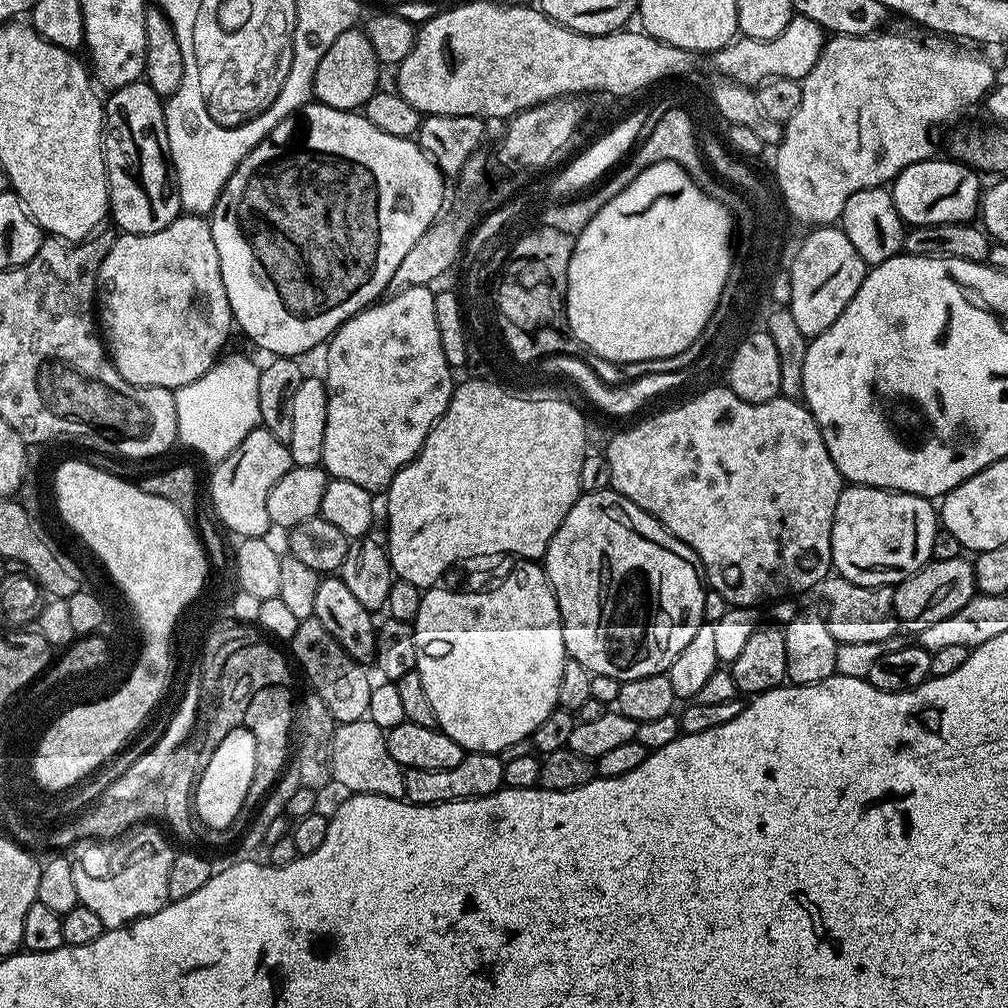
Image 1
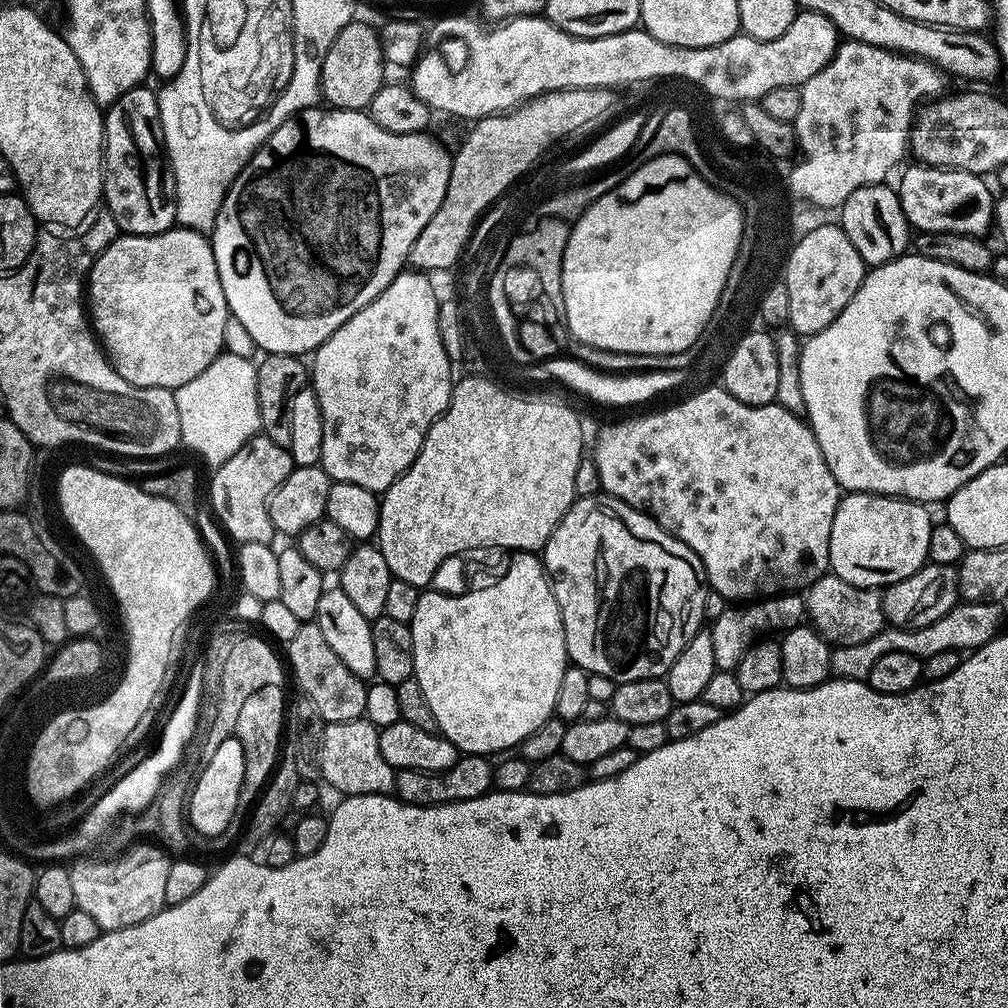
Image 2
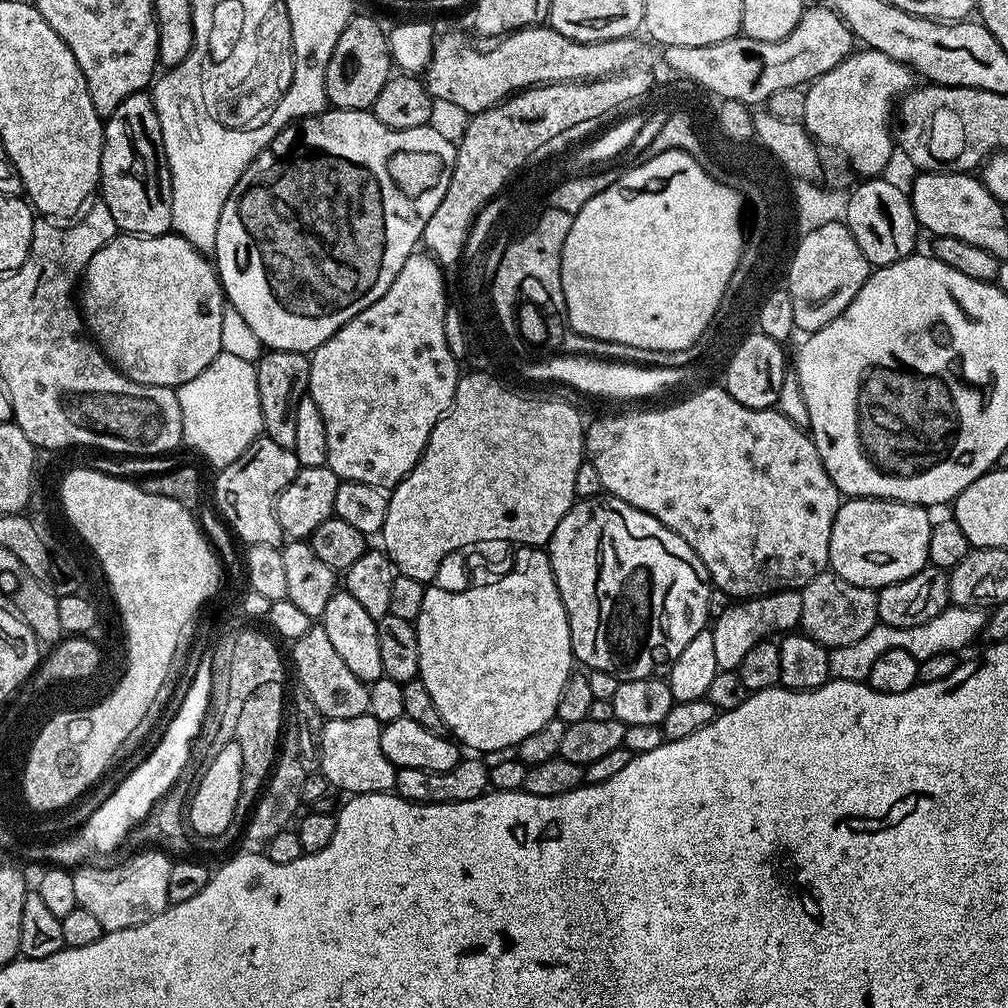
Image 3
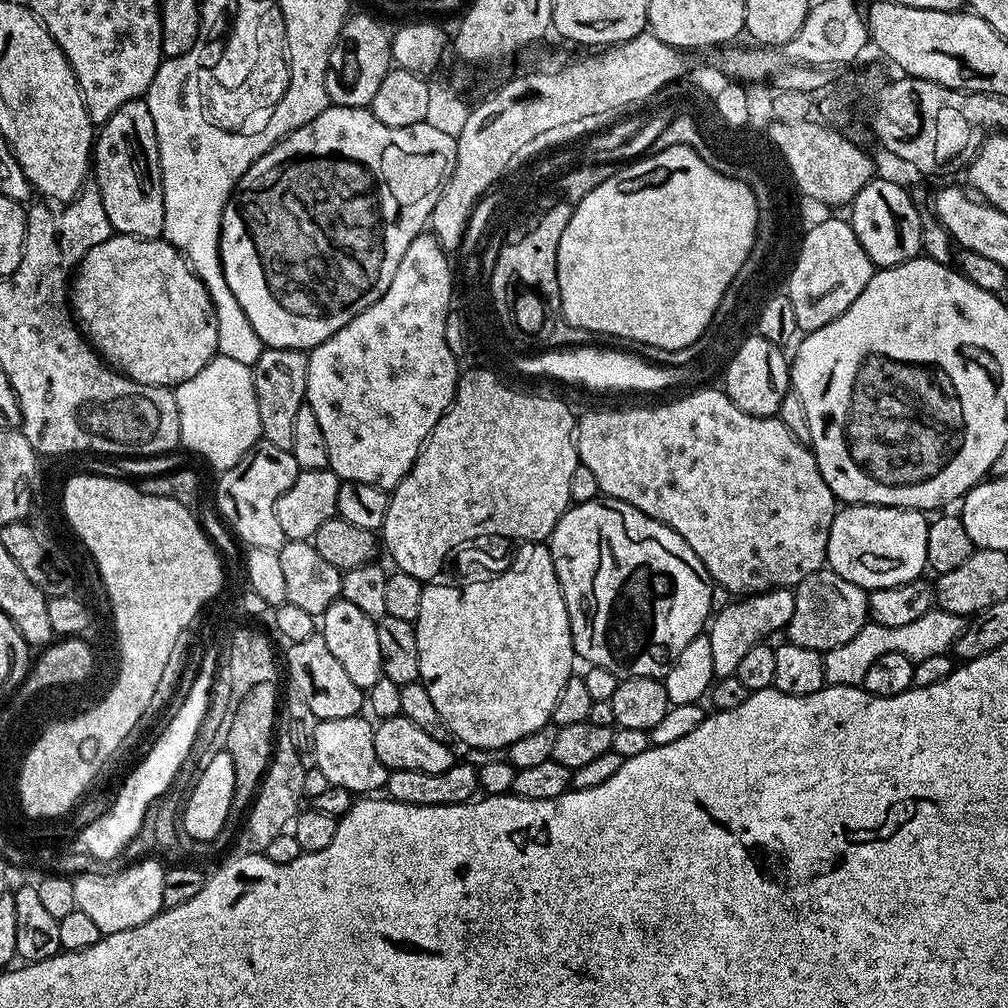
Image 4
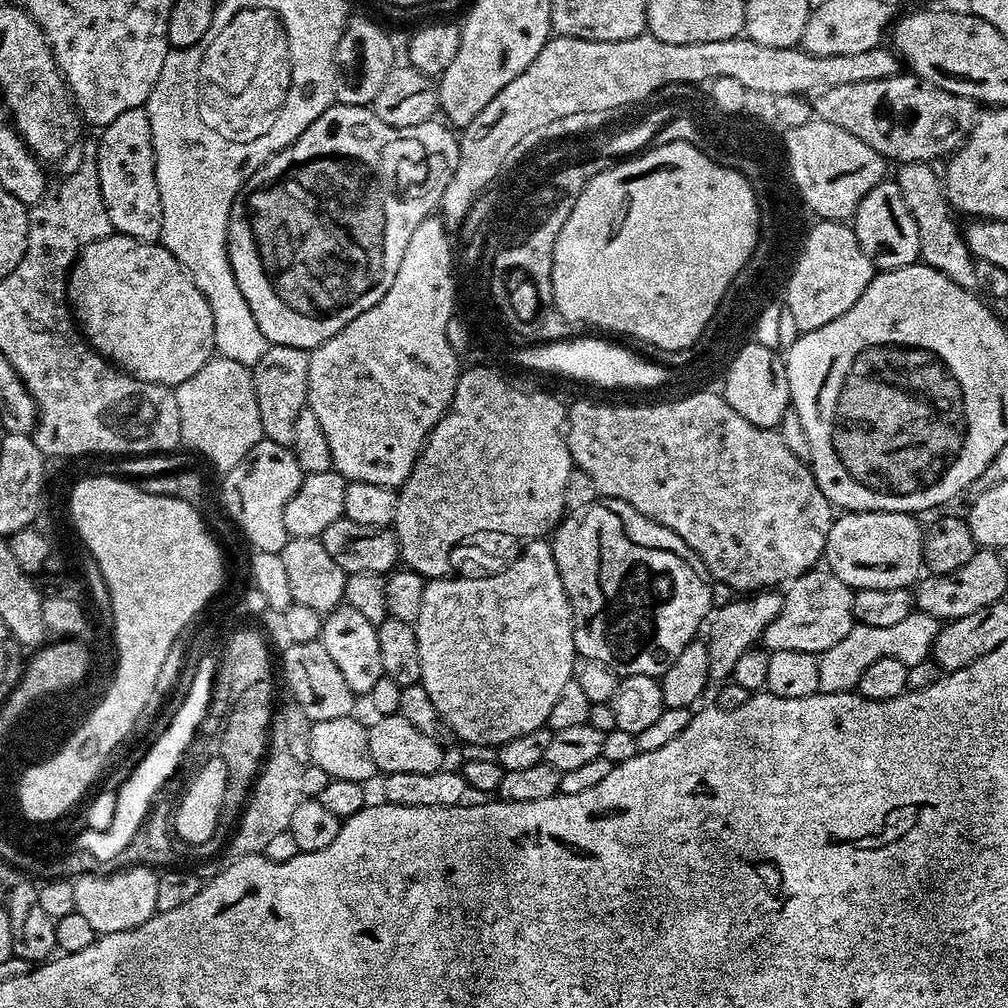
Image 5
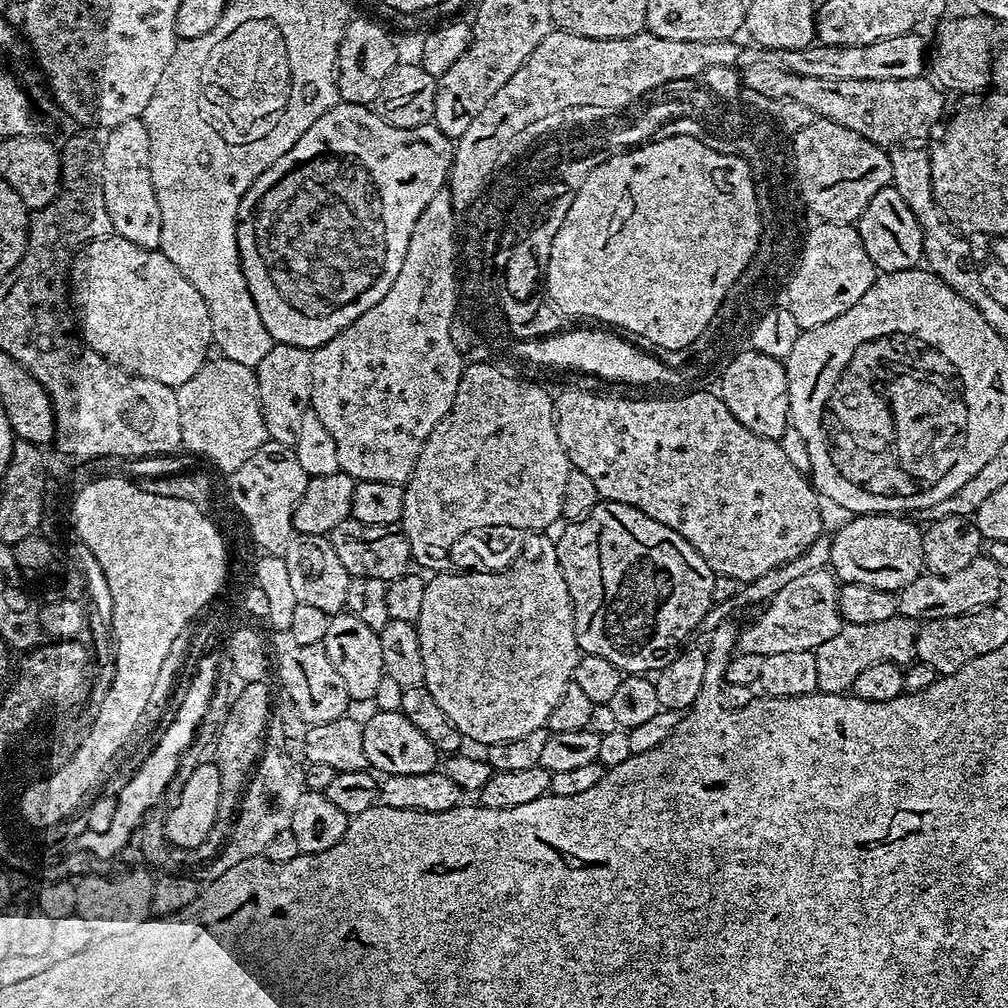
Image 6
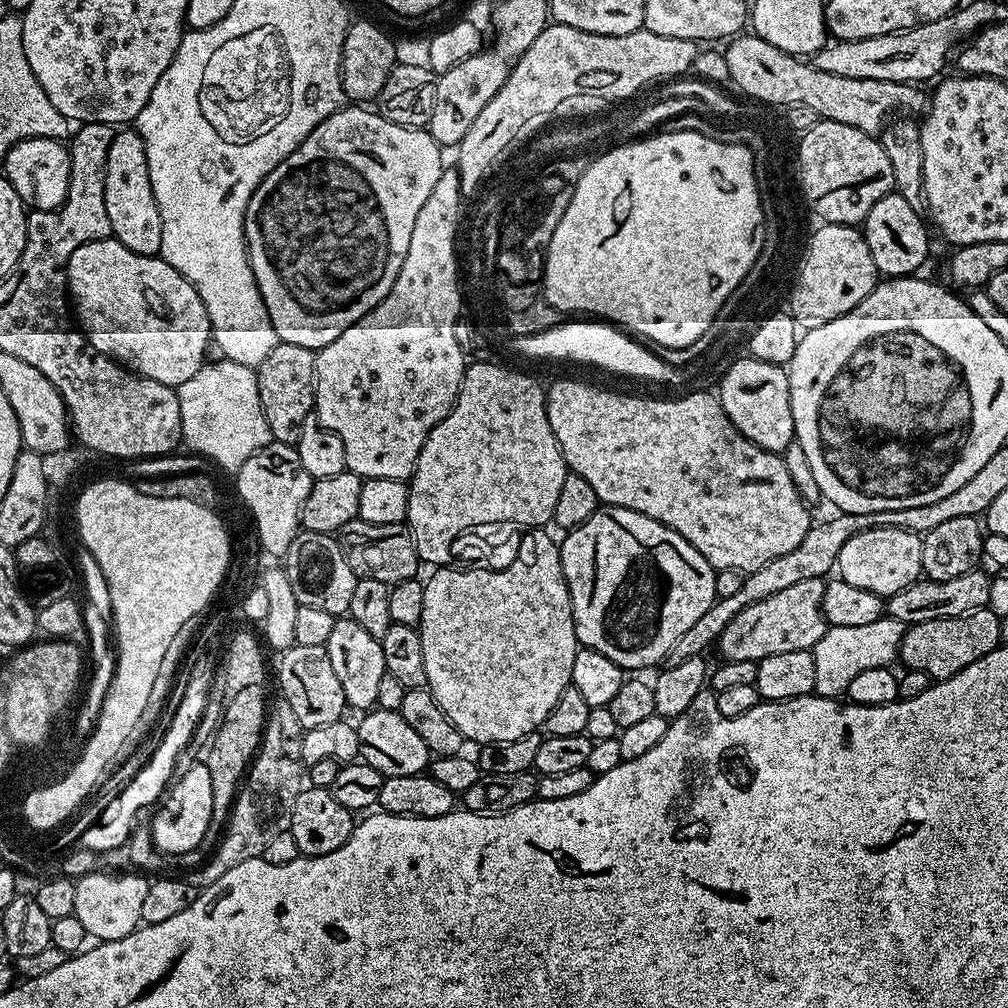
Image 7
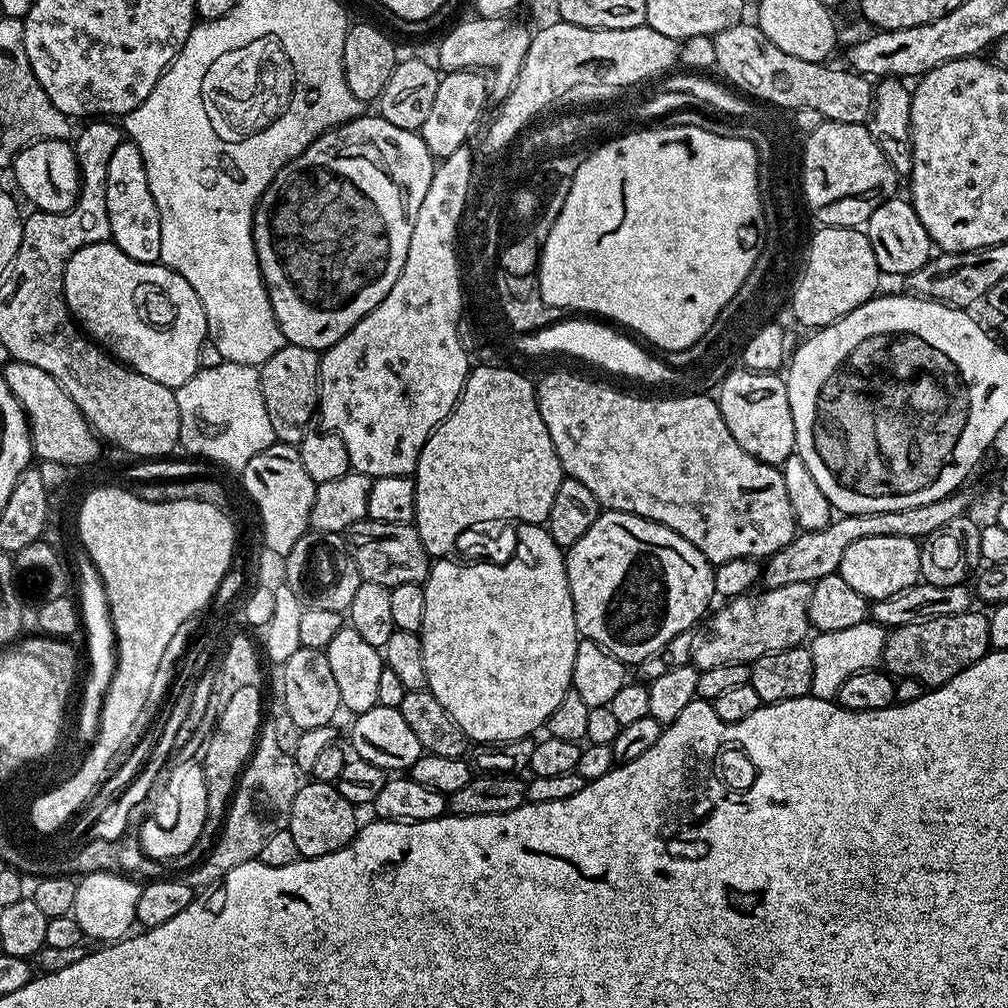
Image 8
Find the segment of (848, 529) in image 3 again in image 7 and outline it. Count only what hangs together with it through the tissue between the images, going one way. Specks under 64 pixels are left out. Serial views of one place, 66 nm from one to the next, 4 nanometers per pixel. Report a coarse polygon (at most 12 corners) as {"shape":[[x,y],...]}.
{"shape":[[874,528],[840,551],[847,584],[893,596],[918,576],[909,533]]}

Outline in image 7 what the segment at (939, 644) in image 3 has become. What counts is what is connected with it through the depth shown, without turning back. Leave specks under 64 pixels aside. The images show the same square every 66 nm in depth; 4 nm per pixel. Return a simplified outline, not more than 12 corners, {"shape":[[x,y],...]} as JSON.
{"shape":[[887,614],[828,626],[811,648],[815,695],[897,663],[906,625]]}

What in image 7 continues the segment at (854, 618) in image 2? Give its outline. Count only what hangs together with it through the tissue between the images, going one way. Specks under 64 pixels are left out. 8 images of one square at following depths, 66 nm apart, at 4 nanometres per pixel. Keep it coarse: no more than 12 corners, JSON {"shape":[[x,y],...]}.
{"shape":[[825,581],[795,583],[734,617],[746,659],[822,638]]}

